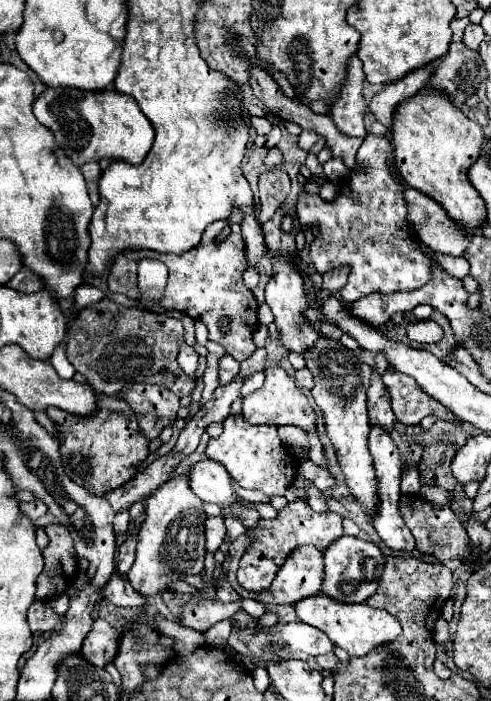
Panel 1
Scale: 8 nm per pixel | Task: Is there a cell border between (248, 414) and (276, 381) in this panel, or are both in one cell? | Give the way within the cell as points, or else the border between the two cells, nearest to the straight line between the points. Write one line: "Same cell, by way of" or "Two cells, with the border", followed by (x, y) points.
Same cell, by way of (248, 408), (273, 401)

